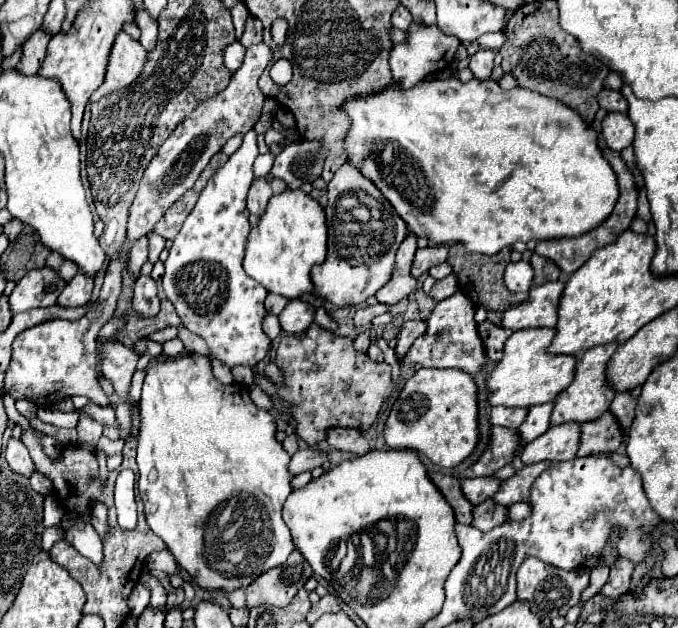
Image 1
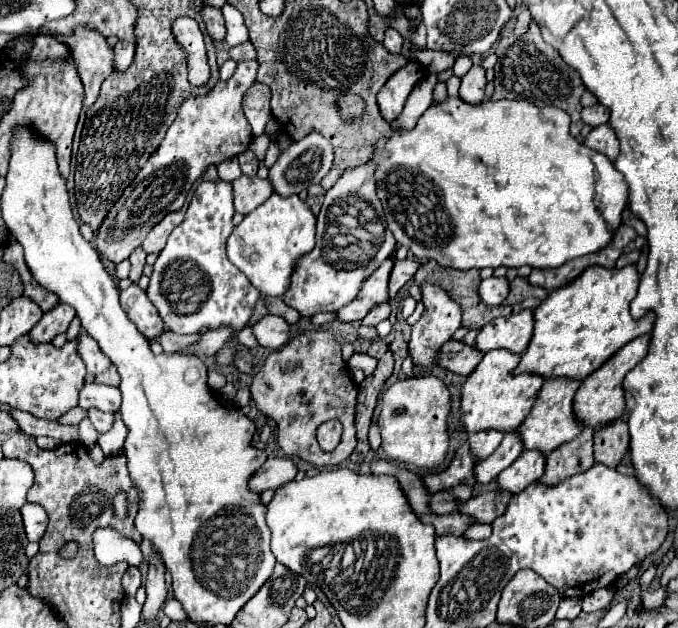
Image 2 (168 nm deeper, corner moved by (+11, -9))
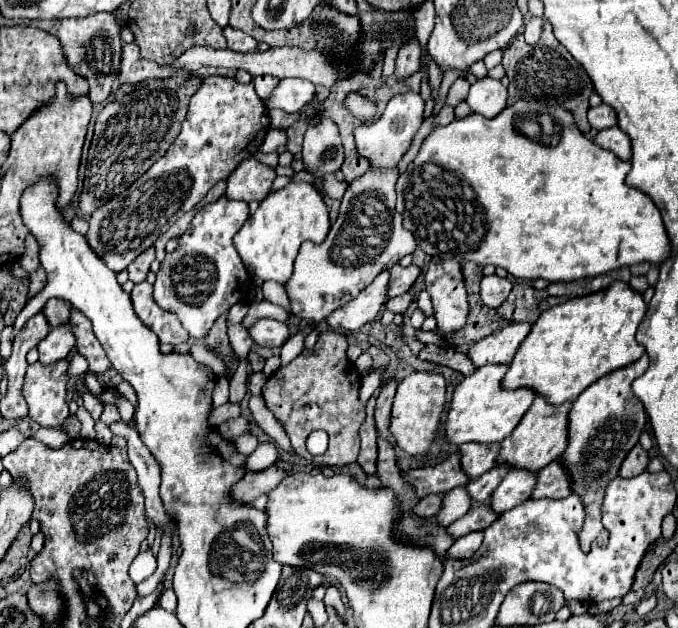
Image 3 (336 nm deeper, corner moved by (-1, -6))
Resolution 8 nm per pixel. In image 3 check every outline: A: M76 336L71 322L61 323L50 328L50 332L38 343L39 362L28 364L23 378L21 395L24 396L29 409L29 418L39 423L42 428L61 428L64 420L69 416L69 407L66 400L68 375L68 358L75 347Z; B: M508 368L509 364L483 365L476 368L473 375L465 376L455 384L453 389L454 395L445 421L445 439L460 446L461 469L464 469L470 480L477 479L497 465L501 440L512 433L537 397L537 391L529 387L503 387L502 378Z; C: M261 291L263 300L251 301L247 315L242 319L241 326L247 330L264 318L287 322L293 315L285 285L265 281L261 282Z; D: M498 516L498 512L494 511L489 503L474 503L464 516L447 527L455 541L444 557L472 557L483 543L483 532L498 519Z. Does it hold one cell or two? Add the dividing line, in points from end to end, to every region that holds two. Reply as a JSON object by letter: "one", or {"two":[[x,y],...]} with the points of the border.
{"A":{"two":[[65,358],[59,358],[48,363],[38,362]]},"B":{"two":[[500,443],[496,441],[468,441],[464,442],[461,446]]},"C":{"two":[[263,300],[265,299],[281,306],[289,316]]},"D":{"two":[[482,532],[480,530],[470,531],[455,539]]}}

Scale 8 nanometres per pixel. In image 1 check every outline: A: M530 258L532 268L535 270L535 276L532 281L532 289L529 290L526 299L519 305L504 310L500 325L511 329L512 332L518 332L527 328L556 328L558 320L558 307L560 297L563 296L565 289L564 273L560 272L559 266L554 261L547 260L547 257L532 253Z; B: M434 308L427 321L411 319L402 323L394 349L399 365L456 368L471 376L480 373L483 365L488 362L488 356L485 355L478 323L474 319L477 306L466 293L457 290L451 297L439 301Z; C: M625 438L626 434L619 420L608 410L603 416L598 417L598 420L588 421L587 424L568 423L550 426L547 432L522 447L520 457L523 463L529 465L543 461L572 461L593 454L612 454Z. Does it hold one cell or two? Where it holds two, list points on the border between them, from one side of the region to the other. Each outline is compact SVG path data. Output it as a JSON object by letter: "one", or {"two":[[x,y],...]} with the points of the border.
{"A":{"two":[[562,278],[559,277],[555,280],[532,286]]},"B":{"two":[[426,321],[425,330],[408,347],[407,352],[398,358]]},"C":{"two":[[581,424],[579,441],[577,457]]}}

